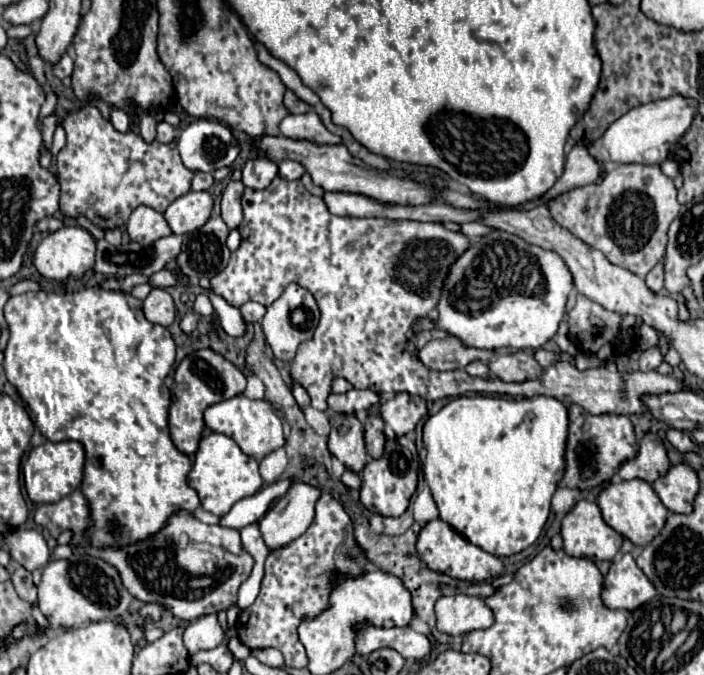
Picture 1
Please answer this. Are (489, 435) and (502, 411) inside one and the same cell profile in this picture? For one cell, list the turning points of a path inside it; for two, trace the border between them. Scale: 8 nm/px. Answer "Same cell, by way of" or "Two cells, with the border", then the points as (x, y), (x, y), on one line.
Same cell, by way of (495, 424)

